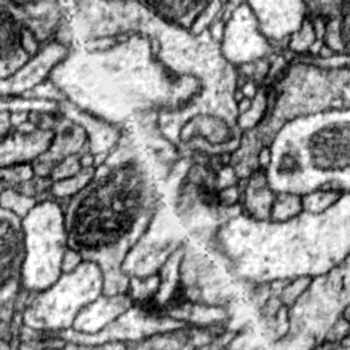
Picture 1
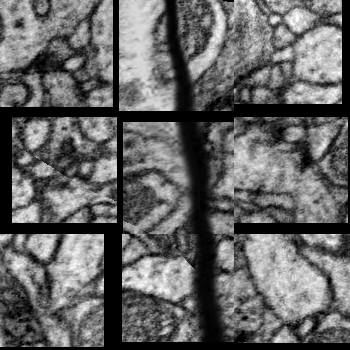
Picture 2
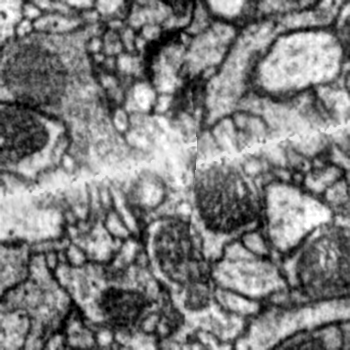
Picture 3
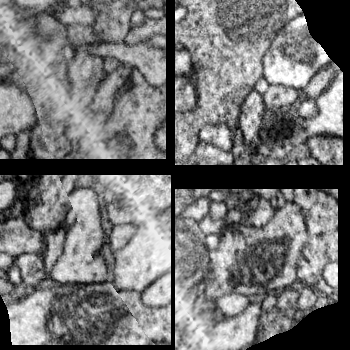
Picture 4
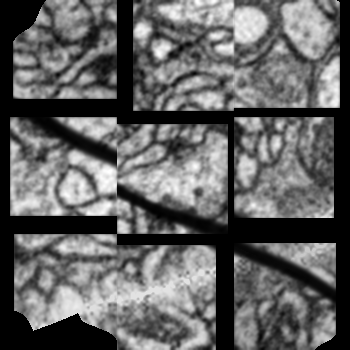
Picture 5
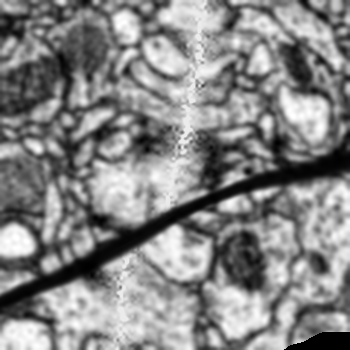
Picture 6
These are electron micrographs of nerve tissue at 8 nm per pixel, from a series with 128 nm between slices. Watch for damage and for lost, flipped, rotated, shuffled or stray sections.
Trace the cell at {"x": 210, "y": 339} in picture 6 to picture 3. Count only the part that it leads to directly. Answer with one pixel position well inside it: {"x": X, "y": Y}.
{"x": 337, "y": 196}

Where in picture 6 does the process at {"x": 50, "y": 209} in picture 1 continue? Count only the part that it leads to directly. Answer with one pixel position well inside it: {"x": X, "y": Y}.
{"x": 183, "y": 255}

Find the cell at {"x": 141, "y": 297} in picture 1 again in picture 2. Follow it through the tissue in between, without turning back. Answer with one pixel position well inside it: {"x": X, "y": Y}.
{"x": 107, "y": 167}

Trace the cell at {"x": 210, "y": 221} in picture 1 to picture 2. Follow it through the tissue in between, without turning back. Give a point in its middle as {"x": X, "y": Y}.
{"x": 103, "y": 99}

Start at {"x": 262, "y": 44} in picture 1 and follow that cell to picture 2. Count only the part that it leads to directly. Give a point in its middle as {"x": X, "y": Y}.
{"x": 315, "y": 98}

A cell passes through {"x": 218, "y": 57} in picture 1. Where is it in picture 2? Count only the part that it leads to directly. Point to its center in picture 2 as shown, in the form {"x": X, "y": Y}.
{"x": 252, "y": 161}

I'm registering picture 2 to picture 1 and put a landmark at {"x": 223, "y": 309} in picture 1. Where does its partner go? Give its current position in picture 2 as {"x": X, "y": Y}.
{"x": 80, "y": 135}

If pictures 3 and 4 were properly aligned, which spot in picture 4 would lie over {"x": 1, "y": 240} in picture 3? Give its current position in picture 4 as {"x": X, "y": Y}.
{"x": 336, "y": 145}

